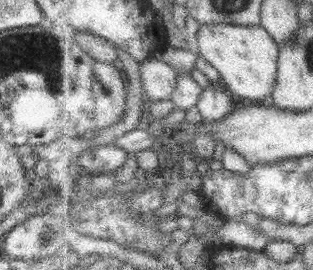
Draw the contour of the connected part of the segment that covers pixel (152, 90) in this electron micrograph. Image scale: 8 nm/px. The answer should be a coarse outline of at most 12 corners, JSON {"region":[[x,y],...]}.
{"region":[[167,64],[145,68],[147,102],[173,99],[180,74]]}

